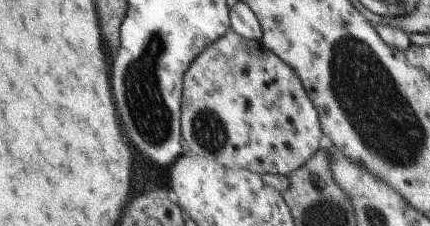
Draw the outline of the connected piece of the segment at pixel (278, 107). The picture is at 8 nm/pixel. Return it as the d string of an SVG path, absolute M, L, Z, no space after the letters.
M231 27L220 40L216 40L212 45L209 45L198 56L198 61L193 62L194 69L190 69L190 73L185 73L186 105L182 105L182 137L185 144L190 147L192 154L205 157L230 169L243 169L260 175L278 174L288 176L289 173L296 171L301 165L304 165L316 153L316 150L326 142L321 130L318 112L312 100L308 97L308 92L304 89L302 82L293 73L292 68L286 65L286 62L283 62L273 51L264 47L264 43L260 43L257 40L247 40L241 34L236 33Z

